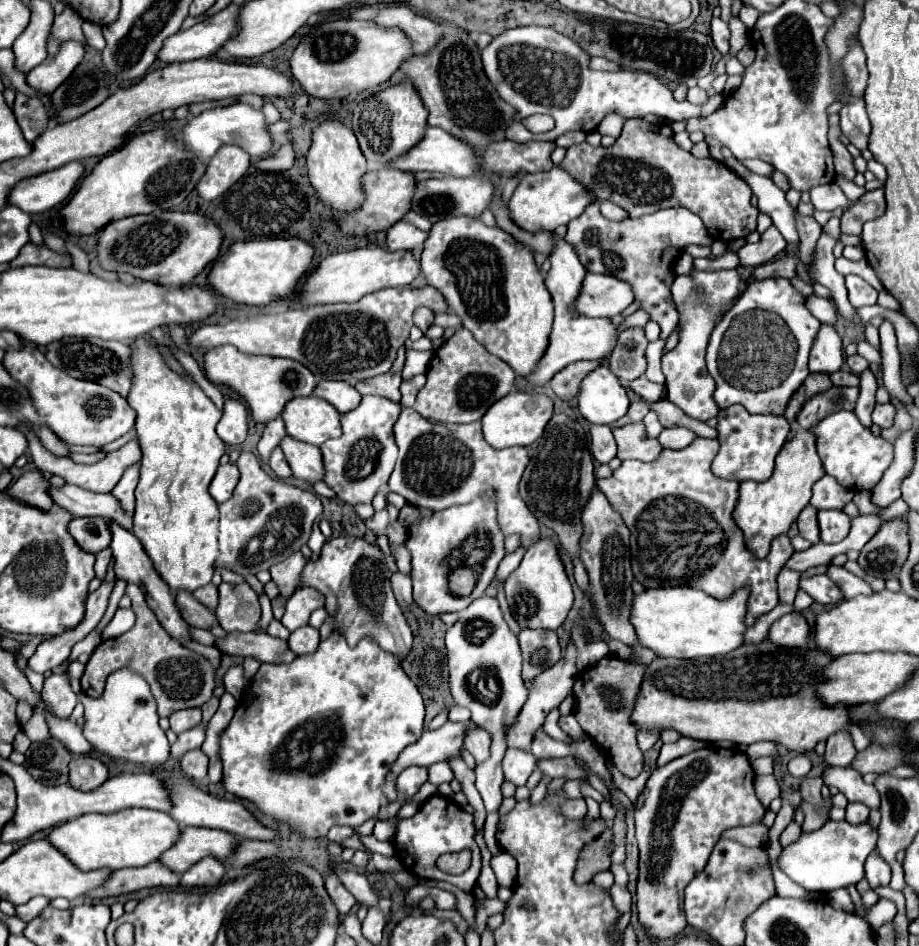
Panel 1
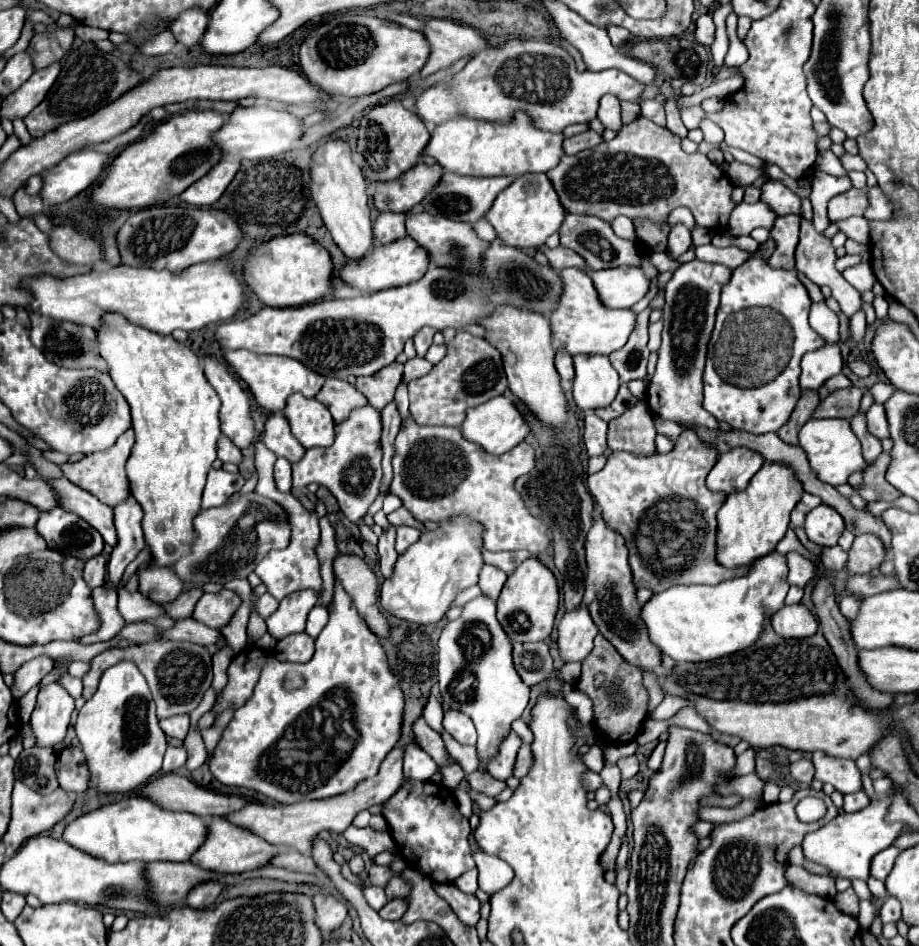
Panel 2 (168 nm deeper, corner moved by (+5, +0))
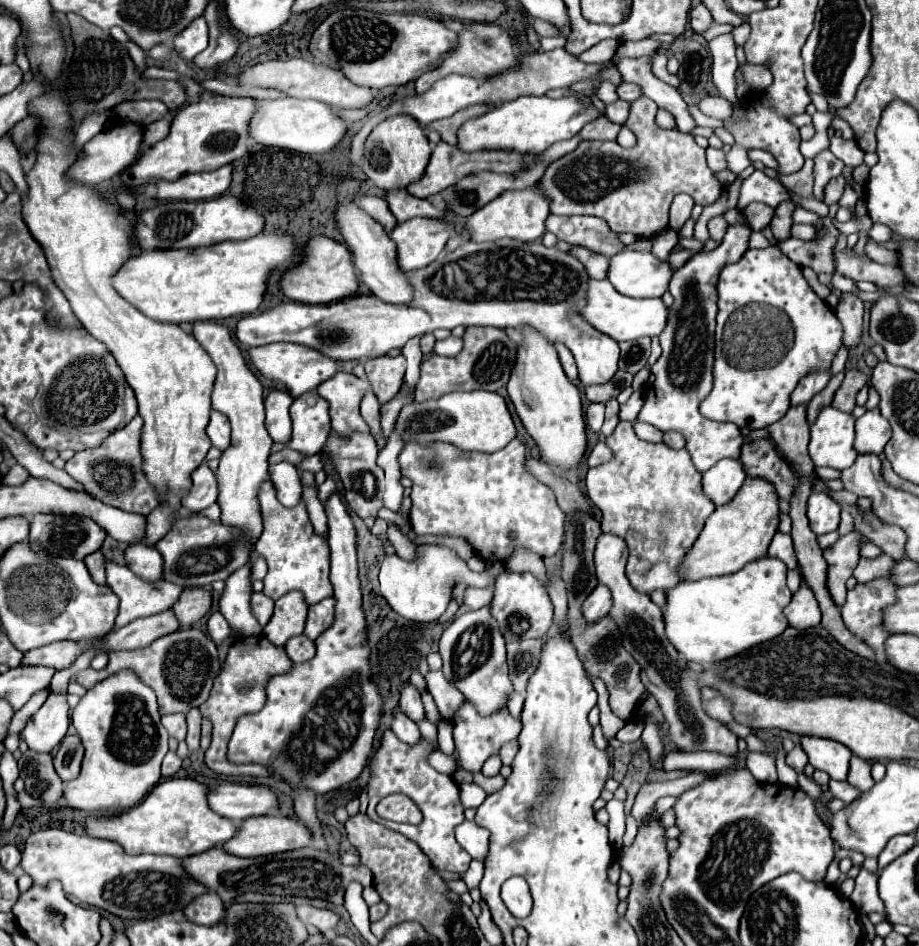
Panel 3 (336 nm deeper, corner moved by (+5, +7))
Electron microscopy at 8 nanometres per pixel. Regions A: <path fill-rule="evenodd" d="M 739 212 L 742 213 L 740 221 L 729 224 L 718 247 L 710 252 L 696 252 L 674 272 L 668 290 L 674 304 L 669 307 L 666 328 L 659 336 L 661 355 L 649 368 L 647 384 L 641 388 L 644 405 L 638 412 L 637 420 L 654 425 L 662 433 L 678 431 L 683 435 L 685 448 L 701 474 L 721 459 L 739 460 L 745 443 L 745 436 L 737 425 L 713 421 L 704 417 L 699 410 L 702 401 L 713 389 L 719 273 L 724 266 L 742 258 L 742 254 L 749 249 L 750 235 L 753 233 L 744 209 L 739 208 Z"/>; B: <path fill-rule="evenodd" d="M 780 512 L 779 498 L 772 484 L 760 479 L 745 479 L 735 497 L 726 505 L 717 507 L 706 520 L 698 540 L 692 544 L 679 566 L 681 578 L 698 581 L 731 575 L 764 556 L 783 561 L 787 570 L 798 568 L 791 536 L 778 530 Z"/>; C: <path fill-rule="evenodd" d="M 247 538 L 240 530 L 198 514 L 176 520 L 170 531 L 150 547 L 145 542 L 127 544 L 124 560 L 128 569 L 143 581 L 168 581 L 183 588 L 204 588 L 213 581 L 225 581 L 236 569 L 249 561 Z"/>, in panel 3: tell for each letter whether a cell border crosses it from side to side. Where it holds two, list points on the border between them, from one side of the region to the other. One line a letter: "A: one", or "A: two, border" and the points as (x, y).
A: one
B: two, border (779, 530), (771, 537), (765, 552), (766, 555)
C: two, border (155, 547), (162, 560), (161, 579)

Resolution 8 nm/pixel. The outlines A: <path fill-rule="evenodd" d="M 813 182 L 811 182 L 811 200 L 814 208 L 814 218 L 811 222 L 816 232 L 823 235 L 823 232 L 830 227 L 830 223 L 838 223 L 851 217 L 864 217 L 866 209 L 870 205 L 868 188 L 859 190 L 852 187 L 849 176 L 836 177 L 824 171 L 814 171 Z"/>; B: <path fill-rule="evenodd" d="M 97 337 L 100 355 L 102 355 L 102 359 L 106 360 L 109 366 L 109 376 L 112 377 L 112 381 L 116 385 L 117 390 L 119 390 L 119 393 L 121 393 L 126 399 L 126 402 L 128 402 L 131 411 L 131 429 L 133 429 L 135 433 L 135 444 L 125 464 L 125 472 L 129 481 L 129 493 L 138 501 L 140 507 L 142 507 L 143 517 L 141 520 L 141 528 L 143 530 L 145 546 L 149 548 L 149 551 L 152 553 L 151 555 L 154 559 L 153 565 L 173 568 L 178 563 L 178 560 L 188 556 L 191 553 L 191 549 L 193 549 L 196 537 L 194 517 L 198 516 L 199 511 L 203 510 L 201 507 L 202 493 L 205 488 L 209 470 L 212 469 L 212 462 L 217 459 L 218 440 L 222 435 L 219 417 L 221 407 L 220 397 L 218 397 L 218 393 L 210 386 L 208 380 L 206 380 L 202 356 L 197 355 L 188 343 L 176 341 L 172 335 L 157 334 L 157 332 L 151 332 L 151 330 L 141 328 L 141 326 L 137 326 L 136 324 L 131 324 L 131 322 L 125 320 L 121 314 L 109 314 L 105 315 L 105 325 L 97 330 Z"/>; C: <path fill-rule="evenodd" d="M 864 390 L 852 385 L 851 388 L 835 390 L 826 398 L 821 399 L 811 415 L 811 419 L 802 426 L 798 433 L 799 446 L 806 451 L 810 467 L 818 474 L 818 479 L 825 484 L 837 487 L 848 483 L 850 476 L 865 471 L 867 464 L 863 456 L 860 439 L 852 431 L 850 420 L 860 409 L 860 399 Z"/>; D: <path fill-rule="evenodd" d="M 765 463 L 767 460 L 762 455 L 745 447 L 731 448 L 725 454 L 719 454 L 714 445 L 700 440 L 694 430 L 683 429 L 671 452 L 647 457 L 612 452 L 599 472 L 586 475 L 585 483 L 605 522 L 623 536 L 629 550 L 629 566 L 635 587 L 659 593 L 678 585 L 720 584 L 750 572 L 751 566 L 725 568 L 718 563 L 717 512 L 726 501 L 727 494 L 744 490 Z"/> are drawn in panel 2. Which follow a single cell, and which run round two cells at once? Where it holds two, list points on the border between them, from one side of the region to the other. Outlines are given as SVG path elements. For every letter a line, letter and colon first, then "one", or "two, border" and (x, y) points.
A: two, border (852, 187), (842, 193), (837, 193), (826, 205), (827, 217), (831, 222)
B: one
C: two, border (811, 419), (843, 417), (848, 421)
D: two, border (719, 454), (707, 472), (704, 483), (713, 491), (722, 491), (726, 495)

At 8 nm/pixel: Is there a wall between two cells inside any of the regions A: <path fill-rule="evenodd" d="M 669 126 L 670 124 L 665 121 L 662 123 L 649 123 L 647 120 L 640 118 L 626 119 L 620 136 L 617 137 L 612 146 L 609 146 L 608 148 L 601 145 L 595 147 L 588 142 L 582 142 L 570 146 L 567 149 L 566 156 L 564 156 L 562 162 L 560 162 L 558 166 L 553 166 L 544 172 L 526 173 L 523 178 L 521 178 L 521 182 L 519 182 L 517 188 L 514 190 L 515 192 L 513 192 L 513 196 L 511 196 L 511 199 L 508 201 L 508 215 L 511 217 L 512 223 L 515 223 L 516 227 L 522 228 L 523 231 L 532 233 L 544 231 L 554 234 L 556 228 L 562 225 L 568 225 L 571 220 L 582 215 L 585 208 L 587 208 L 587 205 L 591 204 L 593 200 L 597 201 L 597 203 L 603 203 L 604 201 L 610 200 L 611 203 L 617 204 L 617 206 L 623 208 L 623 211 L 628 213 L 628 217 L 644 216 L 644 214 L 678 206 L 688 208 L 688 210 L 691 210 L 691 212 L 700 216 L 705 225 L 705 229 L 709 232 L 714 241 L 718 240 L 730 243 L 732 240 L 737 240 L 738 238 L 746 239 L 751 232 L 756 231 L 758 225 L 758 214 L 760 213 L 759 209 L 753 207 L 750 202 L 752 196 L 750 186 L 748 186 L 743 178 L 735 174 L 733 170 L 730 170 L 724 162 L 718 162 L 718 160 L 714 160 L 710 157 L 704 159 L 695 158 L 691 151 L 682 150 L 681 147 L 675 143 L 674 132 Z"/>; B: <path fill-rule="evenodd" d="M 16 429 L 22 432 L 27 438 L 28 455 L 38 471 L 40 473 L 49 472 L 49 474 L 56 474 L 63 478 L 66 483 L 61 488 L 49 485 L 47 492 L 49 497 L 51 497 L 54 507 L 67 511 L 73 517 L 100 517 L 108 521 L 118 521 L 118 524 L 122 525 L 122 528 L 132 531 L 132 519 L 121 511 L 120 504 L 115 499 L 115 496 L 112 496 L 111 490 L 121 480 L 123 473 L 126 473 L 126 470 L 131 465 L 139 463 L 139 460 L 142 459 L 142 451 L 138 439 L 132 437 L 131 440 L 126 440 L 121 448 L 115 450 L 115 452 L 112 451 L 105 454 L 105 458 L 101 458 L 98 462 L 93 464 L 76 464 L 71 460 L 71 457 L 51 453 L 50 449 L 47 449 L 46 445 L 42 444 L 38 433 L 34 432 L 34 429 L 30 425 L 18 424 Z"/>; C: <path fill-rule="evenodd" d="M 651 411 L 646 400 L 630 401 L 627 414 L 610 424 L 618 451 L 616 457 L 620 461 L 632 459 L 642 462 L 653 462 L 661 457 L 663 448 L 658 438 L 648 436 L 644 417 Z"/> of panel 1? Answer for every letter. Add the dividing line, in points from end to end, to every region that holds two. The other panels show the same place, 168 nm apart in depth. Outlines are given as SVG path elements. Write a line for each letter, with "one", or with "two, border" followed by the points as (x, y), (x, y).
A: two, border (557, 166), (574, 177), (593, 199)
B: two, border (66, 483), (76, 484), (94, 492), (110, 493)
C: two, border (641, 421), (631, 421), (612, 429)

